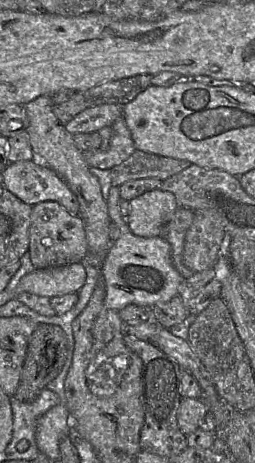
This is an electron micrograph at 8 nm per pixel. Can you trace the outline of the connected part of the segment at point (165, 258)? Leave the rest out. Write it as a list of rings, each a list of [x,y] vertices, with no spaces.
[[[112,185],[105,201],[109,218],[118,226],[120,236],[112,242],[101,267],[101,279],[106,289],[104,304],[109,309],[119,311],[129,304],[153,306],[169,301],[179,295],[180,286],[185,280],[173,265],[171,246],[162,236],[143,238],[134,235],[120,214],[120,200],[119,186]]]

